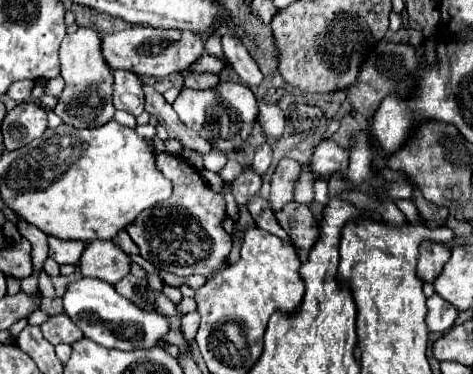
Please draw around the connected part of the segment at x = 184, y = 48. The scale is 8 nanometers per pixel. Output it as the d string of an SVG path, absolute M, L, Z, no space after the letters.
M130 27L114 35L104 35L102 53L112 69L130 69L138 75L166 77L174 71L190 69L190 65L204 53L204 39L192 31L180 31L176 41L176 29L156 29L156 27Z

